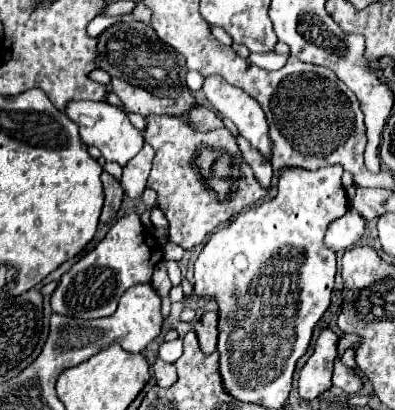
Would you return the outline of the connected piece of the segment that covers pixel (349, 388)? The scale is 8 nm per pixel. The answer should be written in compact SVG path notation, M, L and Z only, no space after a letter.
M335 360L335 372L333 372L333 386L341 388L347 394L355 394L361 390L363 380L357 376L355 370L349 370L341 364L341 360Z

